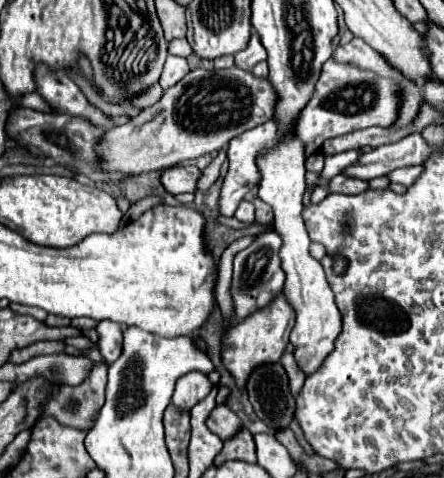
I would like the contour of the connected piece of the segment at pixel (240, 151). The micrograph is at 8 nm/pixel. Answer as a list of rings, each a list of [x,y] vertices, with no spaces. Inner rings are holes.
[[[269,119],[267,123],[255,127],[255,129],[249,129],[241,135],[237,135],[235,139],[231,139],[231,145],[227,149],[227,155],[229,155],[229,173],[223,181],[223,187],[221,187],[221,195],[219,195],[219,203],[217,203],[217,209],[221,215],[225,217],[233,217],[241,199],[245,197],[245,193],[255,187],[259,183],[259,171],[257,171],[257,165],[255,165],[255,157],[257,153],[263,149],[263,147],[273,147],[277,141],[277,125],[273,119]]]

